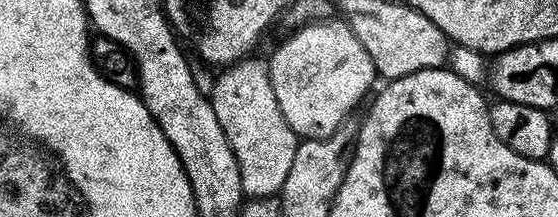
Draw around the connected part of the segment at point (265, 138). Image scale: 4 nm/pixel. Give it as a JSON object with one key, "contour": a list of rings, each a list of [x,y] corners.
{"contour":[[[250,56],[242,61],[234,62],[232,66],[224,67],[218,74],[221,75],[218,76],[217,83],[213,86],[213,94],[211,90],[211,101],[215,108],[215,116],[219,116],[219,128],[223,128],[223,132],[231,144],[231,152],[235,152],[235,160],[239,164],[242,195],[244,195],[246,199],[271,198],[280,195],[281,189],[283,188],[283,180],[287,180],[287,172],[291,172],[291,164],[295,161],[295,152],[297,151],[299,136],[289,127],[287,120],[283,120],[283,112],[279,112],[279,100],[275,100],[275,88],[271,88],[271,76],[269,75],[268,69],[263,68],[263,62],[260,62],[257,56]]]}

